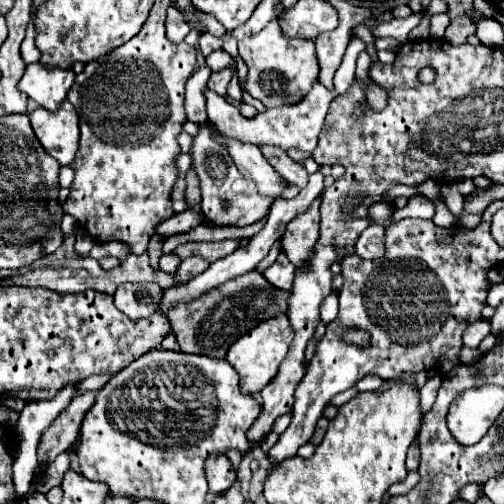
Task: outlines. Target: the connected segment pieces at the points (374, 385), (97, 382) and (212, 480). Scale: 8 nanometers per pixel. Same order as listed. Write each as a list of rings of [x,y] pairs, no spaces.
[[[367,375],[362,378],[357,384],[356,388],[362,391],[376,390],[381,386],[383,380],[375,375]]]
[[[89,376],[89,378],[85,378],[85,380],[81,382],[81,386],[77,388],[77,392],[75,392],[73,396],[81,396],[81,394],[85,394],[85,392],[89,392],[89,390],[101,390],[109,378],[111,378],[111,376]]]
[[[211,454],[205,462],[205,476],[209,482],[209,492],[221,494],[235,482],[235,470],[225,454]]]

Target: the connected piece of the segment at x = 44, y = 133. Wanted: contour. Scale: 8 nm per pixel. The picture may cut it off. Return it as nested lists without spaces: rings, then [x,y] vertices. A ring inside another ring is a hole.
[[[65,100],[57,112],[37,108],[29,120],[47,154],[61,166],[69,166],[79,148],[79,118],[71,102]]]

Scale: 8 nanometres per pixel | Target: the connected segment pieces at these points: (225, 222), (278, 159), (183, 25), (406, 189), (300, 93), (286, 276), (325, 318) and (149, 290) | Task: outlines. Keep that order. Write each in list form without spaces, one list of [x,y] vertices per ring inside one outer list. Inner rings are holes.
[[[201,126],[199,136],[193,140],[193,148],[189,150],[193,154],[193,170],[199,174],[201,180],[201,192],[203,192],[203,216],[207,226],[219,228],[219,226],[249,226],[259,220],[263,220],[273,204],[271,196],[259,194],[257,186],[241,176],[233,160],[229,160],[229,154],[221,144],[213,140],[213,134],[209,132],[207,126]]]
[[[261,146],[261,152],[265,156],[265,160],[289,182],[289,184],[295,184],[299,188],[305,188],[307,186],[307,170],[303,168],[303,164],[299,162],[293,162],[281,148],[277,146]]]
[[[169,8],[167,10],[167,38],[175,44],[183,42],[185,36],[191,32],[185,16],[181,16],[181,12],[177,12],[177,8]]]
[[[403,184],[395,185],[391,188],[391,190],[389,190],[389,192],[387,192],[387,196],[389,198],[396,198],[399,196],[403,196],[403,197],[406,197],[409,199],[409,198],[416,196],[416,195],[423,195],[423,194],[418,192],[413,187],[406,186]]]
[[[278,18],[271,20],[257,36],[241,40],[239,56],[247,64],[247,78],[241,88],[253,98],[261,100],[265,108],[301,102],[305,92],[315,84],[319,74],[315,44],[311,40],[283,36]]]
[[[277,260],[275,264],[271,264],[263,276],[269,280],[271,286],[281,288],[281,290],[289,290],[293,284],[293,276],[295,276],[295,266],[287,260]]]
[[[332,292],[329,296],[324,299],[320,308],[320,319],[327,325],[329,322],[333,321],[338,314],[338,294]]]
[[[121,284],[115,292],[115,306],[129,318],[145,318],[159,310],[163,288],[157,284]]]

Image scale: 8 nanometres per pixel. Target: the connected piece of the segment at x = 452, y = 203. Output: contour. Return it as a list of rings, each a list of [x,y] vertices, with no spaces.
[[[458,183],[442,184],[440,186],[440,191],[450,212],[454,217],[460,217],[463,208],[463,197],[459,192]]]

